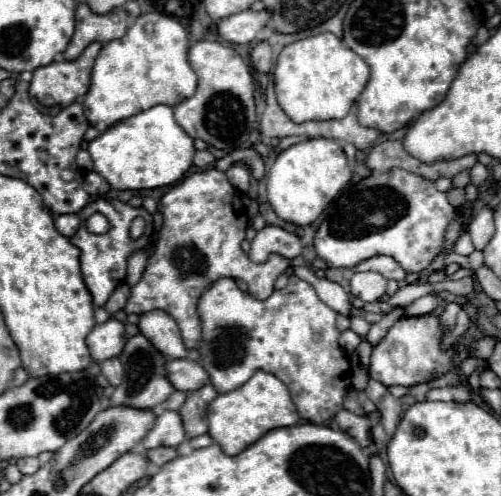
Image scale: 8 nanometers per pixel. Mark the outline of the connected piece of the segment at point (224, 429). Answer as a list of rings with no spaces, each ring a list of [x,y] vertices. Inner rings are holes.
[[[257,371],[241,387],[229,393],[217,395],[209,405],[207,419],[209,419],[209,435],[227,455],[241,453],[243,449],[247,449],[251,443],[261,439],[271,429],[299,423],[299,415],[287,387],[277,377],[265,371]]]

